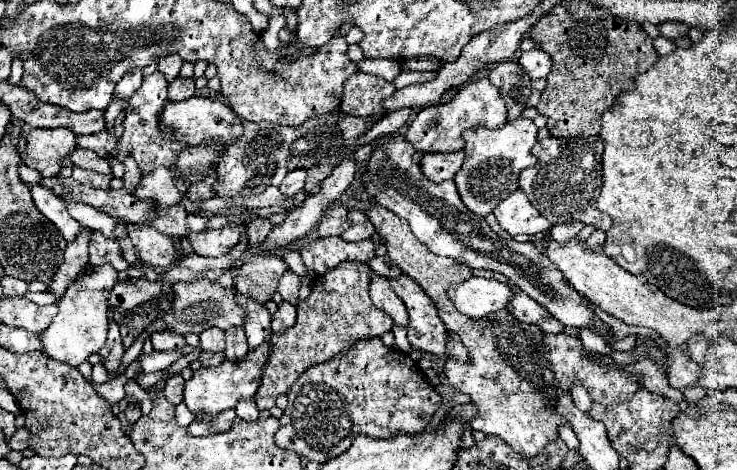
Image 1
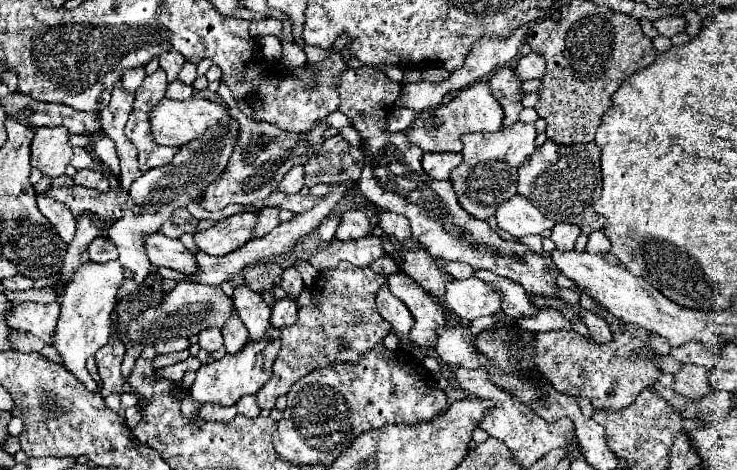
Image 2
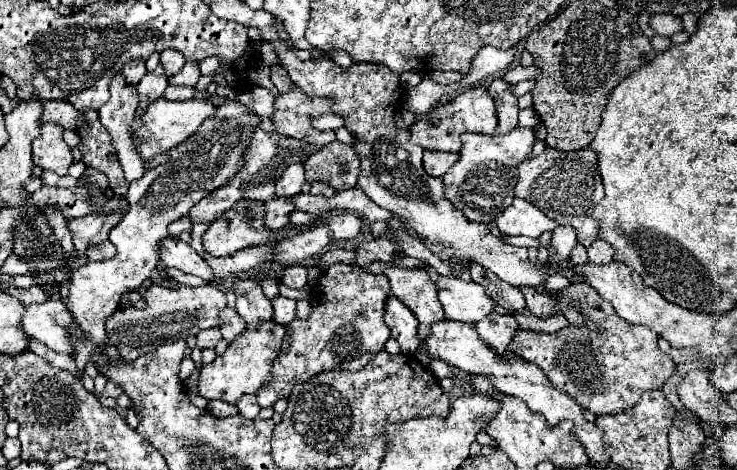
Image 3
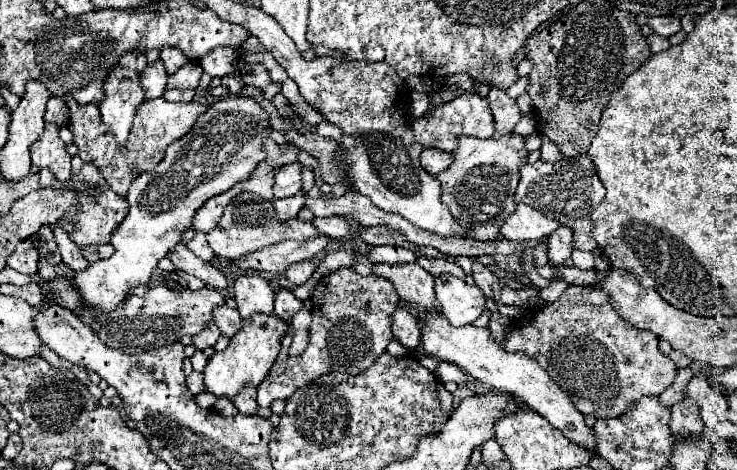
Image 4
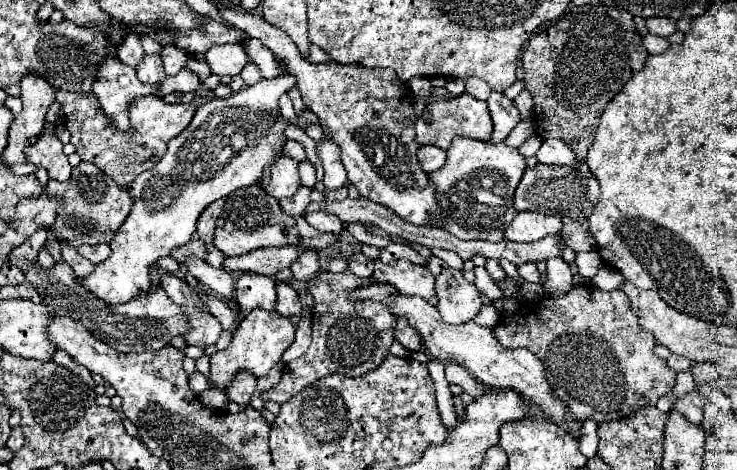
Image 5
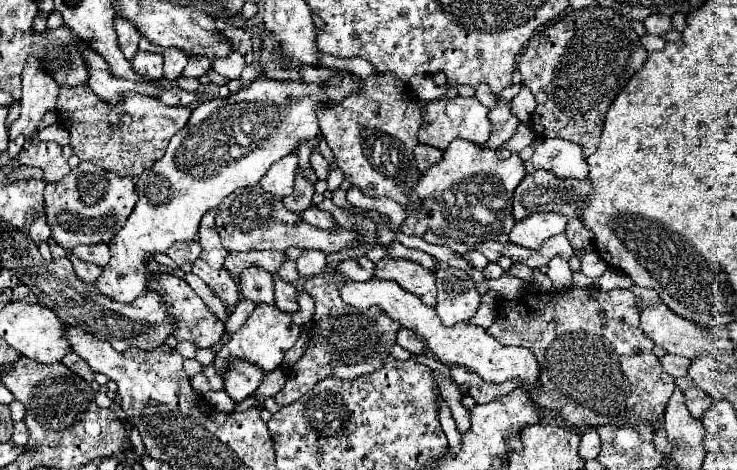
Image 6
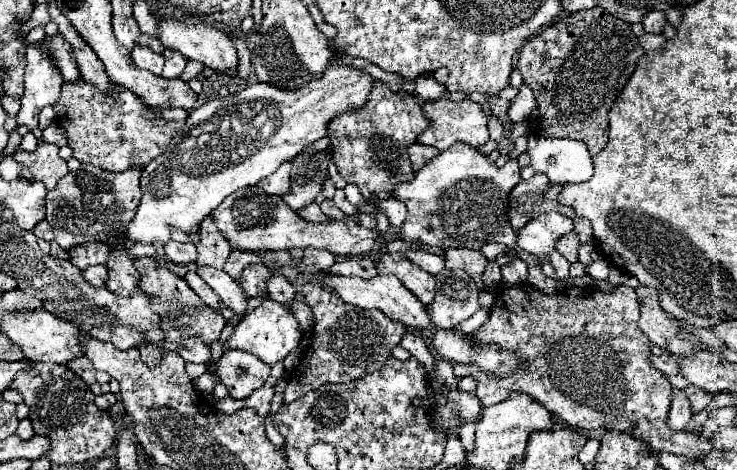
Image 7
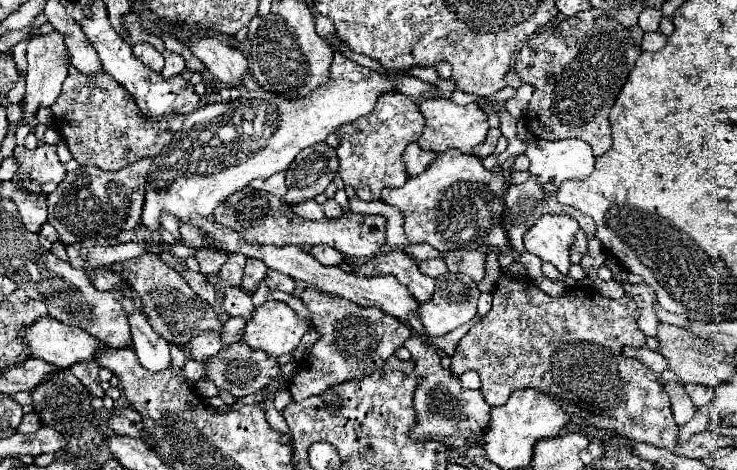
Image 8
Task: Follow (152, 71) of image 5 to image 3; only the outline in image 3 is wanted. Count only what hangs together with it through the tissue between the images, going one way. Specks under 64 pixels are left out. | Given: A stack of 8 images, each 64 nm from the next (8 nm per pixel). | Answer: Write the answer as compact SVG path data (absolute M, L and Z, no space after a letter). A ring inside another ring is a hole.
M158 66L154 72L146 72L146 74L140 78L140 84L138 84L140 106L138 106L138 110L136 110L136 118L134 118L134 122L132 122L130 134L134 134L134 130L140 126L140 114L148 108L148 104L150 104L152 100L162 98L166 86L168 86L168 78L166 78L162 66Z

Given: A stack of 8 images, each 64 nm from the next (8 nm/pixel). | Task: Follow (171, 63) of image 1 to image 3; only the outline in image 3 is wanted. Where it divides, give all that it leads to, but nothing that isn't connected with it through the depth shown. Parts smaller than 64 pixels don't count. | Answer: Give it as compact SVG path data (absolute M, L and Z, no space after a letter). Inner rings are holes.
M164 50L162 54L160 54L160 62L162 62L162 66L164 66L164 70L166 70L166 76L170 78L170 76L174 76L176 72L180 72L182 70L182 66L184 66L184 56L180 54L180 52L176 52L176 50Z

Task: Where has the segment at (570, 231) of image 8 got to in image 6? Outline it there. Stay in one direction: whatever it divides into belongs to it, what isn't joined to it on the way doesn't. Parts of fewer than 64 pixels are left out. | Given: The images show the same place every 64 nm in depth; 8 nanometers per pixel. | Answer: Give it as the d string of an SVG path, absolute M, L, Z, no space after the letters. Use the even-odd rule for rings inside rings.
M532 214L514 224L510 232L510 240L524 248L540 248L550 236L556 236L566 230L568 218L562 214ZM558 257L553 259L553 266L548 268L548 278L554 282L556 290L572 288L572 270L568 261Z

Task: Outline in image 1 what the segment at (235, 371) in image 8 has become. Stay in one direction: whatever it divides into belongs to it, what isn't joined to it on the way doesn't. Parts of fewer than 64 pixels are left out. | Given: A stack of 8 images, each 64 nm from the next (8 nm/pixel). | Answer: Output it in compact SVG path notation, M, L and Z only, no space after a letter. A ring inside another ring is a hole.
M244 398L244 400L240 400L240 404L236 404L236 414L238 414L238 418L242 418L242 420L254 422L254 420L258 418L258 408L256 408L254 398Z

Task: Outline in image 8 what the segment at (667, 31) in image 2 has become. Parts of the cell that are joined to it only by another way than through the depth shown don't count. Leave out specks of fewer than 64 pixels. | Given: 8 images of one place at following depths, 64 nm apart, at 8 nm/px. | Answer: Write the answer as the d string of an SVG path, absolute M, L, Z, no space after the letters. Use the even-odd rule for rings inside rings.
M646 8L644 12L640 12L638 26L644 32L656 32L658 30L658 24L660 24L660 18L662 18L662 12L658 8Z

